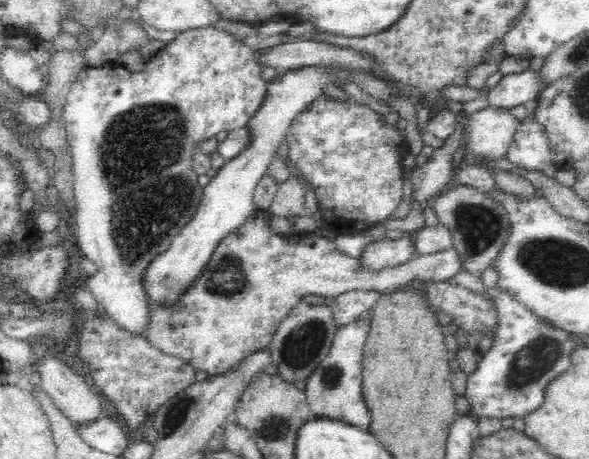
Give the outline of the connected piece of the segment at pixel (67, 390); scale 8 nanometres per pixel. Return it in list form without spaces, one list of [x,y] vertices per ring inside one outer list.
[[[41,354],[39,358],[34,360],[35,367],[40,371],[41,381],[40,387],[50,395],[54,401],[56,408],[68,417],[72,426],[80,428],[84,424],[92,424],[98,418],[102,417],[102,400],[100,400],[100,393],[90,390],[86,387],[82,379],[78,380],[78,374],[74,374],[72,370],[68,370],[68,366],[64,362],[58,362],[56,358],[48,356],[48,354]]]

